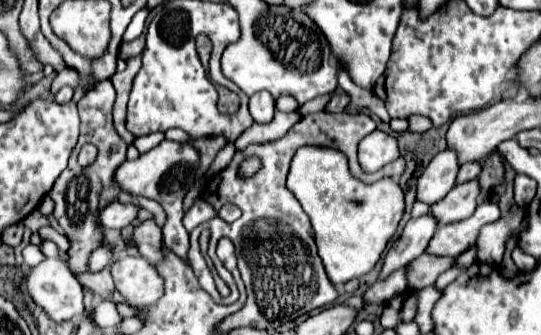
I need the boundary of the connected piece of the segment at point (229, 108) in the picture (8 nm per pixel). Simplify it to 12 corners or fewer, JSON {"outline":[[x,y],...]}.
{"outline":[[219,90],[219,110],[233,114],[239,98],[231,90]]}

